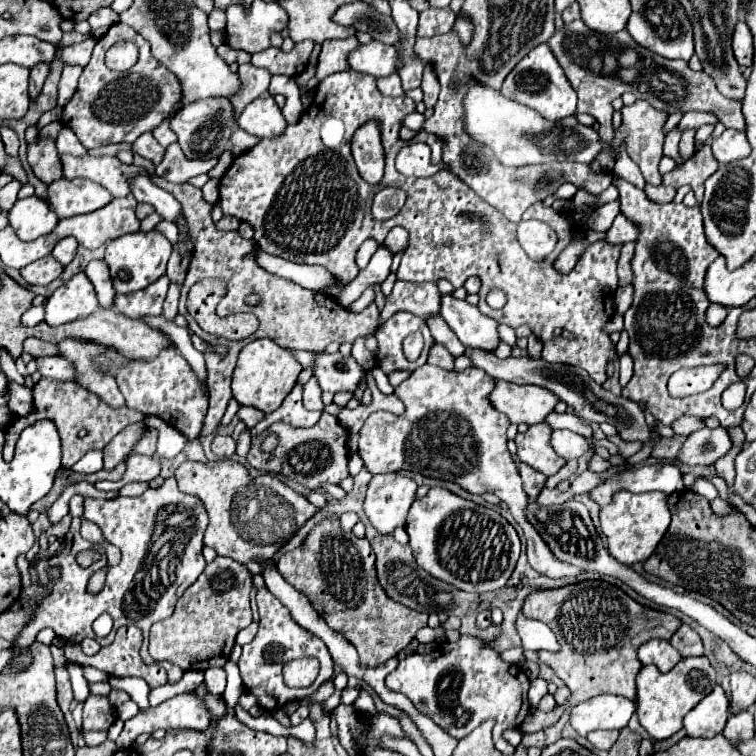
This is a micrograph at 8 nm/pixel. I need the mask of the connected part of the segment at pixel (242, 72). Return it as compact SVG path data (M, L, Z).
M251 63L239 65L237 71L239 79L241 79L241 91L237 91L237 95L229 95L227 99L233 101L233 111L235 111L235 119L239 117L239 113L245 109L247 103L251 103L255 97L263 95L269 87L269 79L271 73L265 69L257 69Z

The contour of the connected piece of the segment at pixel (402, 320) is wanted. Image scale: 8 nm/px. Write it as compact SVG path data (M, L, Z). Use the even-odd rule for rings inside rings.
M399 311L389 321L385 321L383 327L377 329L375 337L379 341L379 355L383 357L381 371L387 373L387 375L393 373L393 371L409 371L409 373L413 373L415 369L419 369L421 365L427 363L429 349L435 343L435 339L429 333L427 323L421 317L415 317L413 313L407 313L407 311ZM415 331L421 331L425 335L425 349L423 349L423 355L415 363L409 363L405 359L405 355L403 355L401 343L403 343L403 339L407 335L411 335Z

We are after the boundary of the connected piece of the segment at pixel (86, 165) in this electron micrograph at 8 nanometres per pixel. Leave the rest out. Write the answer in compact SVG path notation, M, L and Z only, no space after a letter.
M61 155L63 163L63 177L65 179L75 179L75 177L85 177L91 179L105 189L113 191L115 197L125 197L129 193L129 179L143 173L145 169L135 167L135 165L125 165L117 157L103 155L103 157L93 157L93 155Z

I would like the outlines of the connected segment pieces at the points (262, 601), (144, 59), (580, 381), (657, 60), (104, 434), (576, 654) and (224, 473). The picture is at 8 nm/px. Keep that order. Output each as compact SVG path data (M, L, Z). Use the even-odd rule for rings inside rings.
M267 587L257 589L257 607L259 607L259 617L261 617L259 631L257 631L257 637L249 645L243 647L243 655L239 659L239 669L241 669L243 685L247 687L247 691L259 699L259 705L263 709L271 711L277 707L285 707L289 701L297 701L297 699L303 699L303 697L315 693L321 683L331 679L333 661L331 661L331 655L329 655L325 643L319 637L315 637L313 633L309 633L307 629L303 629L301 625L297 625L297 621L289 613L289 609ZM305 655L317 657L321 663L321 671L319 671L313 687L291 689L283 681L283 675L281 675L283 665L287 661L293 661L293 659L299 659Z
M115 23L105 37L101 37L93 49L89 65L83 69L77 93L63 109L63 123L75 131L85 149L93 149L109 143L133 143L143 133L153 131L171 113L175 113L181 101L181 83L163 65L155 61L149 51L149 43L125 23ZM121 39L135 41L139 47L139 61L129 71L111 71L105 67L105 53Z
M467 351L467 357L473 359L475 367L483 369L487 375L491 375L493 379L503 379L503 381L511 381L517 385L537 385L537 387L545 387L547 391L551 391L553 395L557 395L561 401L565 401L569 407L573 407L575 415L589 421L589 423L601 423L607 421L611 423L619 437L623 441L641 441L641 443L651 443L653 441L653 431L647 427L643 411L639 409L639 405L635 401L629 401L625 397L617 397L611 391L605 391L601 385L597 385L589 373L581 367L571 367L571 365L561 365L561 363L547 363L543 359L527 359L527 357L509 357L509 359L499 359L493 353L487 351Z
M581 19L567 23L567 27L557 29L553 37L547 41L549 49L557 57L563 67L571 87L577 91L579 103L577 113L589 113L601 125L599 136L603 141L612 141L614 129L612 117L613 99L621 97L625 91L631 91L637 99L645 99L655 109L665 113L683 111L709 111L719 117L725 127L745 131L745 119L741 113L741 101L723 97L713 79L705 75L705 71L693 71L685 61L665 59L631 39L631 35L623 29L615 35L591 31Z
M41 379L33 387L33 399L35 399L35 413L27 415L27 417L15 417L11 421L11 425L7 427L7 443L5 443L5 449L3 449L3 459L6 462L10 462L13 459L15 443L17 443L21 431L25 427L33 425L39 419L49 419L49 421L53 421L57 425L57 433L61 437L61 449L63 449L61 467L71 469L87 451L91 451L91 449L103 449L119 431L123 431L131 423L143 421L143 417L145 417L141 411L133 411L129 407L119 407L119 409L109 407L101 397L93 395L91 391L87 391L77 381ZM81 429L87 431L87 435L83 439L77 437L77 433Z
M581 581L561 589L533 591L525 599L523 615L543 621L557 635L561 651L539 651L539 661L547 663L571 691L571 697L553 711L531 711L525 717L525 723L519 727L523 733L545 731L561 719L565 709L571 709L577 703L601 693L617 693L635 701L635 677L641 669L641 661L637 659L639 645L655 637L671 639L671 635L681 625L677 617L643 607L625 595L619 587L603 581Z
M233 459L195 463L187 461L175 472L175 479L183 493L195 495L205 503L209 525L205 531L205 545L213 547L217 555L231 557L239 563L249 563L253 557L271 559L281 545L317 511L303 495L287 487L277 475L251 477L245 465Z

